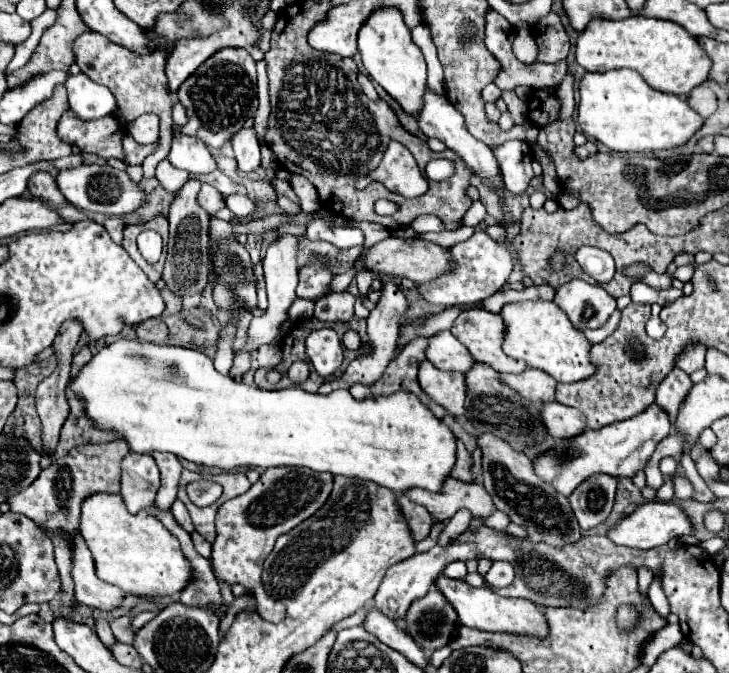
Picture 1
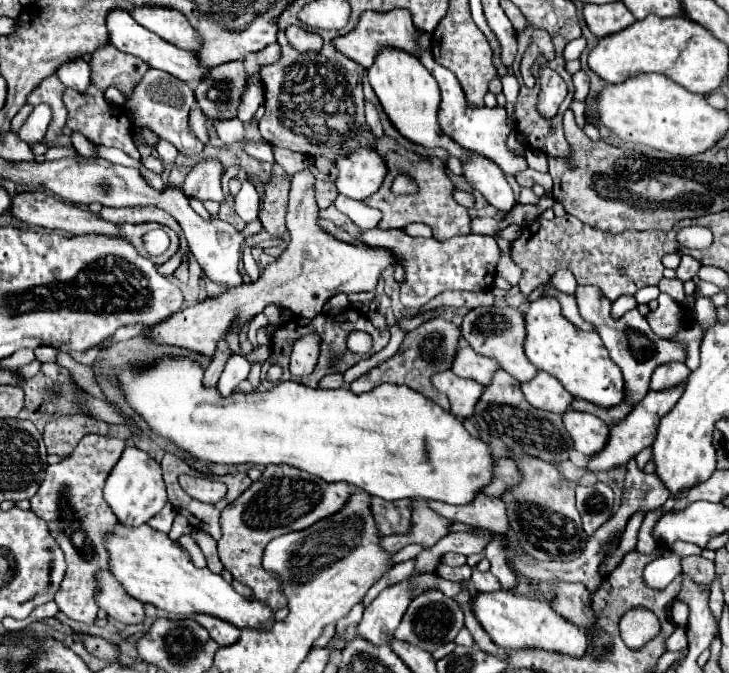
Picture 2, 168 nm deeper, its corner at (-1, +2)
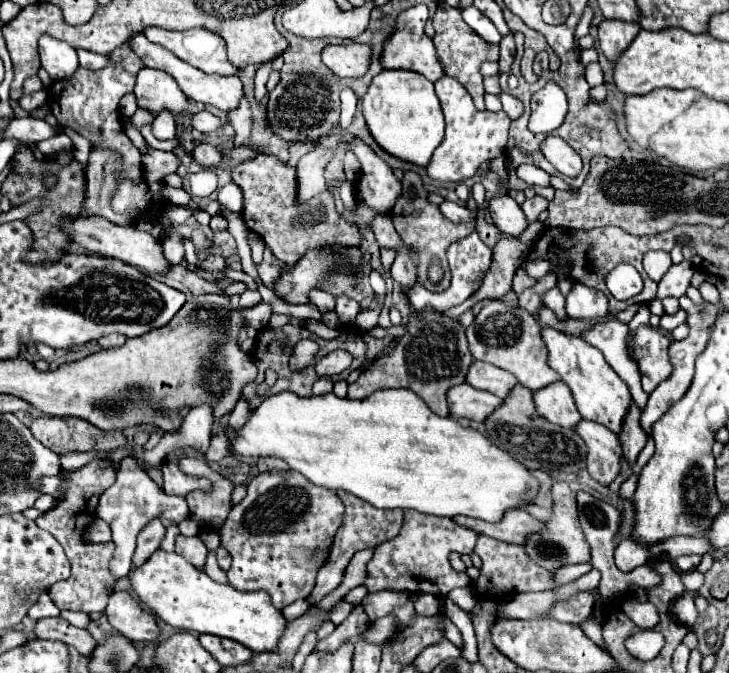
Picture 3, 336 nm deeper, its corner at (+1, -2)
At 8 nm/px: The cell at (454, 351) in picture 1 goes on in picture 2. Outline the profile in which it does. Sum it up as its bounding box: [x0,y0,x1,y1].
[451,346,499,386]

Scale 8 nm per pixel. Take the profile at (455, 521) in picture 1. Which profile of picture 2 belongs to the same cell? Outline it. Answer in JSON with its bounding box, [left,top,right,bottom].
[393,590,463,652]

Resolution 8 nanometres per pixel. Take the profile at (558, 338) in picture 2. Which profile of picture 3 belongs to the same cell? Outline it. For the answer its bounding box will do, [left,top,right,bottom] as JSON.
[541,326,631,432]

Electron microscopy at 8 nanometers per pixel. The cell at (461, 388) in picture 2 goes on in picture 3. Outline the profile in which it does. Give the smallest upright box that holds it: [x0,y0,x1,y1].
[447,382,503,422]

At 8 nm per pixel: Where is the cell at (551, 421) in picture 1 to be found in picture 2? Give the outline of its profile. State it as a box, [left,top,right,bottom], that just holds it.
[563,410,609,456]

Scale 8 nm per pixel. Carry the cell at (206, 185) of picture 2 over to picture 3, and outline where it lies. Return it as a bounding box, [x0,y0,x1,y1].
[193,144,221,170]

